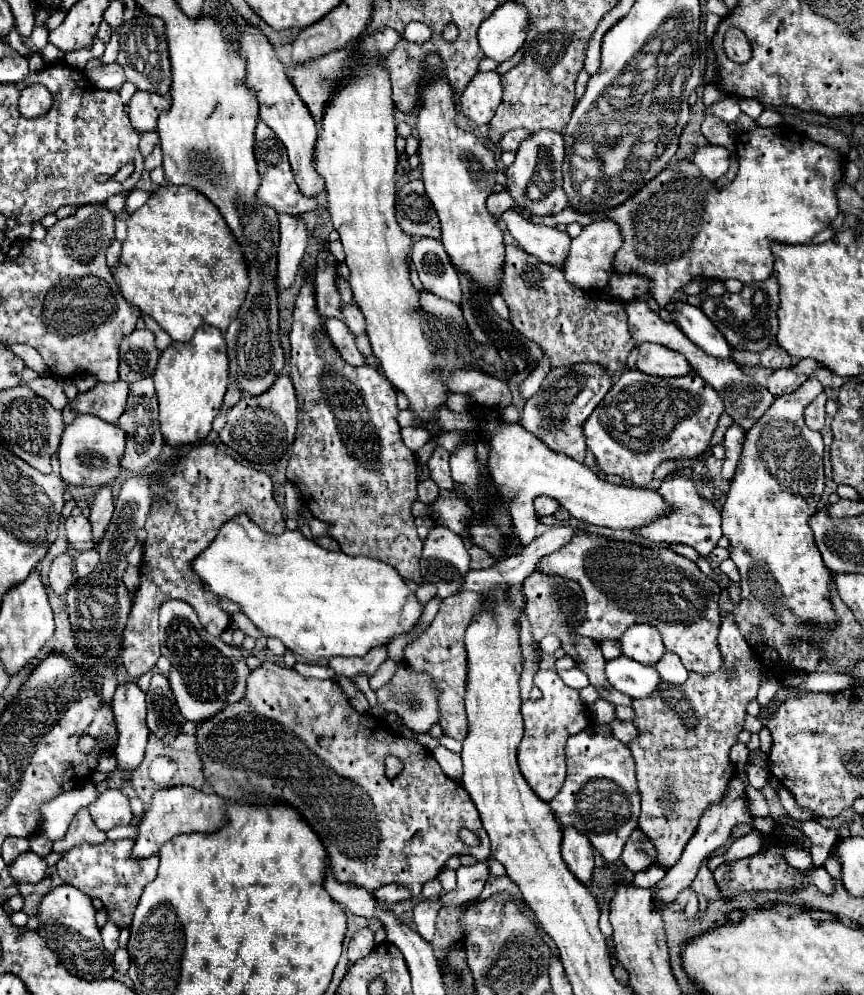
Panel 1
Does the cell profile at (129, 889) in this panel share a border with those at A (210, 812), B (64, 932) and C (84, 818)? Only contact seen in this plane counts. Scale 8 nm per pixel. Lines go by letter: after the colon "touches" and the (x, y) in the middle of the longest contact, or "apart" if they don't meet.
A: touches (140, 857)
B: touches (79, 889)
C: touches (85, 842)

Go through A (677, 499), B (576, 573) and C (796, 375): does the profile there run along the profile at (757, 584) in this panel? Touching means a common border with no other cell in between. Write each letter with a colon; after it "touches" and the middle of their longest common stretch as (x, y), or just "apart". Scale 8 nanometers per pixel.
A: touches (721, 521)
B: touches (718, 605)
C: touches (795, 390)

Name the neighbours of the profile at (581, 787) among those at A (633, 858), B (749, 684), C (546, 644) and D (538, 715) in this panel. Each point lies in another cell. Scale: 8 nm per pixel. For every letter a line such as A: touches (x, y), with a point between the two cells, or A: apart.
A: touches (626, 842)
B: touches (636, 784)
C: apart
D: touches (565, 760)

